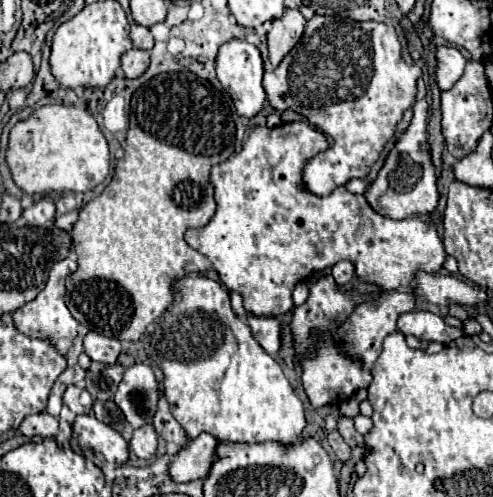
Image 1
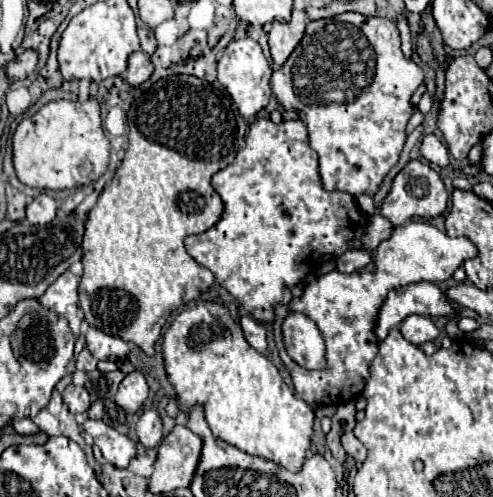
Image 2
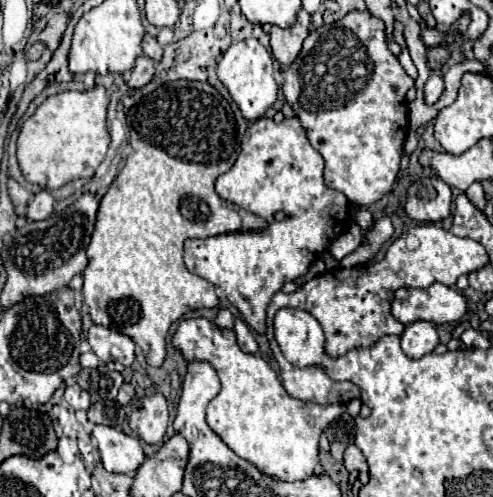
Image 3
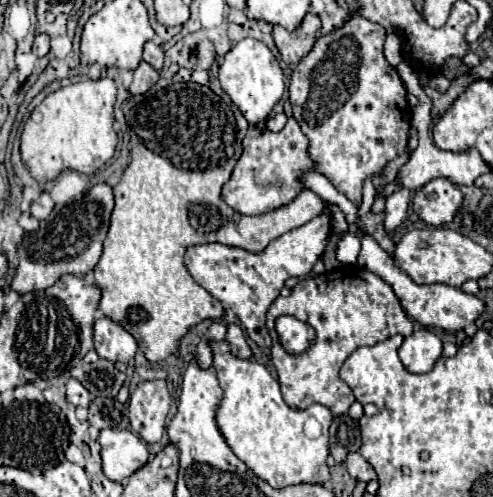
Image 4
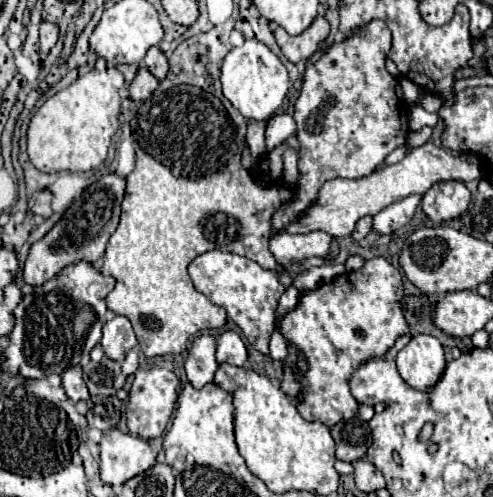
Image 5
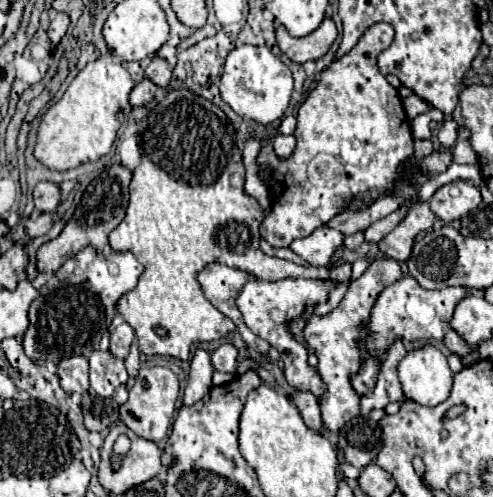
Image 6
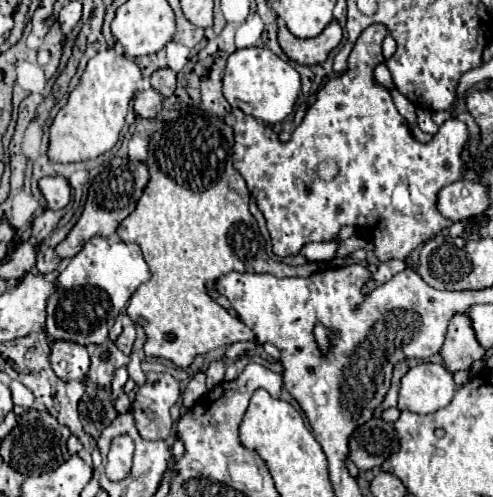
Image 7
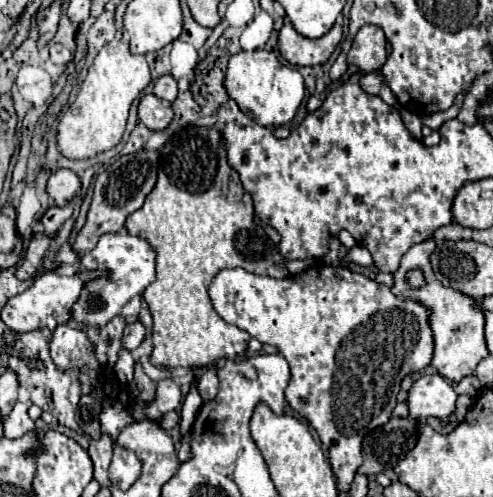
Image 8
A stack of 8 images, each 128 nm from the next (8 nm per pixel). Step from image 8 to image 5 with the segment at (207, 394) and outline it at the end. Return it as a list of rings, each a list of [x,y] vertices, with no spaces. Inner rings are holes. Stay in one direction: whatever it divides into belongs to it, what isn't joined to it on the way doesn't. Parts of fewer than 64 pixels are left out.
[[[226,330],[220,338],[218,338],[218,350],[216,350],[216,360],[218,362],[228,362],[232,366],[244,366],[248,358],[248,352],[246,352],[246,346],[242,342],[242,338],[232,332],[232,330]]]

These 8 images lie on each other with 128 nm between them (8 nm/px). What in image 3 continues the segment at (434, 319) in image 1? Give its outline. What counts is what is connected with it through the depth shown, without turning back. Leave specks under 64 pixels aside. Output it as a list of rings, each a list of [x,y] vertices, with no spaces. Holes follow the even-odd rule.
[[[412,322],[402,332],[402,350],[410,358],[422,358],[424,354],[432,352],[438,344],[438,334],[432,322]]]

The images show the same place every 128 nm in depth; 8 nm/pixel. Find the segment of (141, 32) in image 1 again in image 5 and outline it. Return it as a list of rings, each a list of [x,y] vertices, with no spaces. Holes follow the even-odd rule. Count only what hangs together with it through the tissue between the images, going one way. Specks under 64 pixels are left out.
[[[152,46],[152,48],[148,50],[148,54],[146,54],[146,58],[144,58],[144,64],[146,64],[146,68],[148,68],[158,80],[166,78],[166,74],[168,74],[168,60],[166,60],[166,56],[162,54],[162,50],[160,50],[158,46]]]

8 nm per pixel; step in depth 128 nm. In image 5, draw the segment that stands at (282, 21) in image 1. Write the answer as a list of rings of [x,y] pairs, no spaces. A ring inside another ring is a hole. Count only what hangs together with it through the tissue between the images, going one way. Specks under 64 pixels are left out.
[[[316,16],[314,22],[298,36],[290,36],[286,34],[284,28],[276,28],[274,36],[276,42],[282,50],[282,54],[290,60],[290,62],[300,62],[300,60],[308,60],[310,56],[314,56],[318,52],[320,42],[326,40],[330,32],[330,24],[326,22],[324,16]]]

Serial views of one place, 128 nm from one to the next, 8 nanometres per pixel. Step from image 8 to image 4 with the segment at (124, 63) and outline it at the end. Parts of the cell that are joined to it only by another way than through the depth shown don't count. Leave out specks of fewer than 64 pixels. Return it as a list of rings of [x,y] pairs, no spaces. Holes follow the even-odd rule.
[[[112,78],[84,80],[64,86],[48,94],[30,114],[20,136],[20,156],[32,178],[40,184],[54,180],[62,170],[76,170],[80,174],[94,174],[112,156],[112,108],[116,100],[116,84]]]

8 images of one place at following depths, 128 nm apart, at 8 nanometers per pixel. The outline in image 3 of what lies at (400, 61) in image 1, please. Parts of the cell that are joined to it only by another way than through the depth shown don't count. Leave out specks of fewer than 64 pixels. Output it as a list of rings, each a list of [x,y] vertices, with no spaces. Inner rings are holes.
[[[368,10],[364,12],[348,12],[344,18],[340,18],[334,24],[328,26],[320,26],[316,30],[312,30],[308,34],[308,38],[304,40],[304,46],[300,50],[300,56],[286,68],[282,68],[282,92],[286,102],[292,106],[292,110],[296,112],[296,116],[300,118],[310,144],[322,154],[326,166],[324,166],[324,182],[328,188],[340,190],[346,194],[346,198],[354,204],[354,206],[370,206],[376,200],[380,200],[384,194],[390,192],[392,182],[398,174],[400,168],[400,160],[402,160],[402,146],[404,146],[404,138],[406,138],[406,128],[408,128],[408,102],[406,102],[406,92],[414,86],[414,80],[406,74],[406,70],[400,66],[398,58],[388,50],[388,38],[386,38],[386,26],[380,18],[372,16]]]

